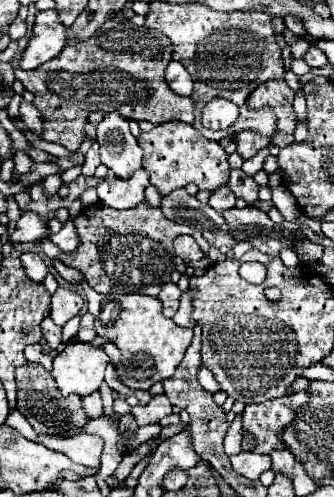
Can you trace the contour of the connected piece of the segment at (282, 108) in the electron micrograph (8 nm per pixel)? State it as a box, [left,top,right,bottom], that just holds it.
[248,81,296,135]

